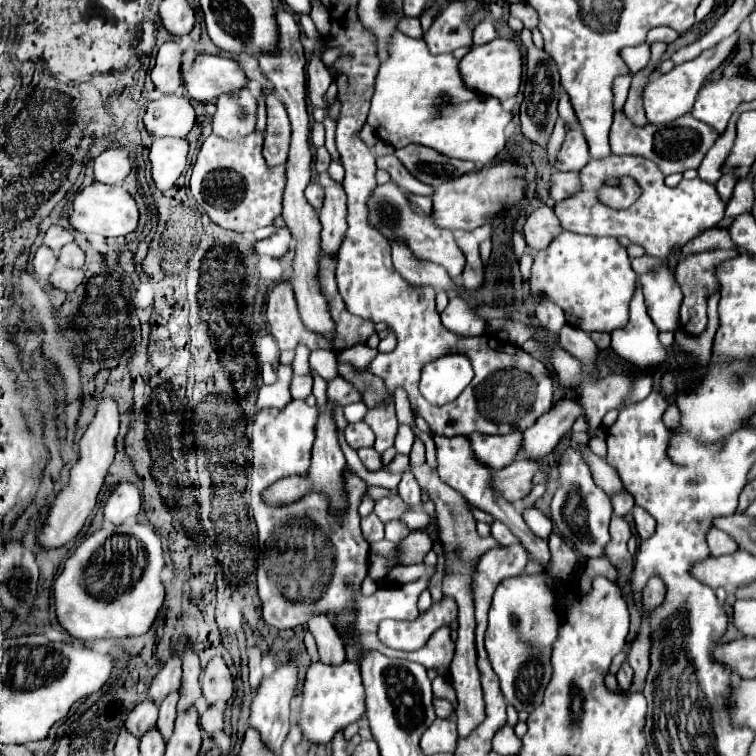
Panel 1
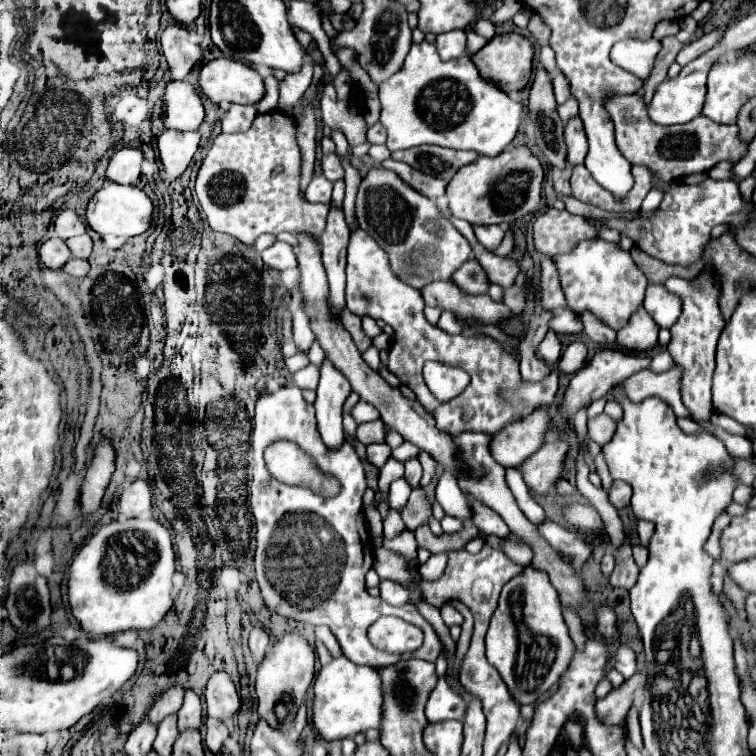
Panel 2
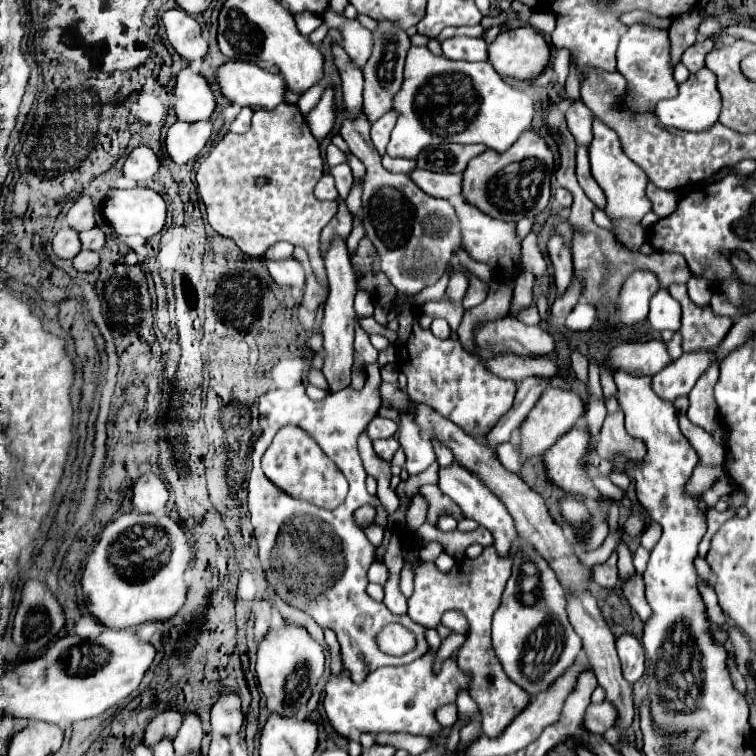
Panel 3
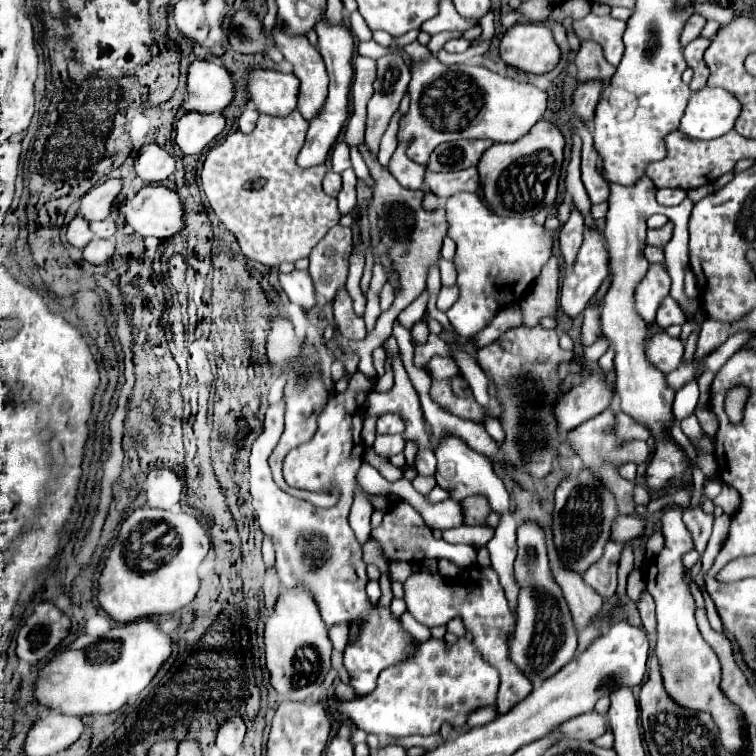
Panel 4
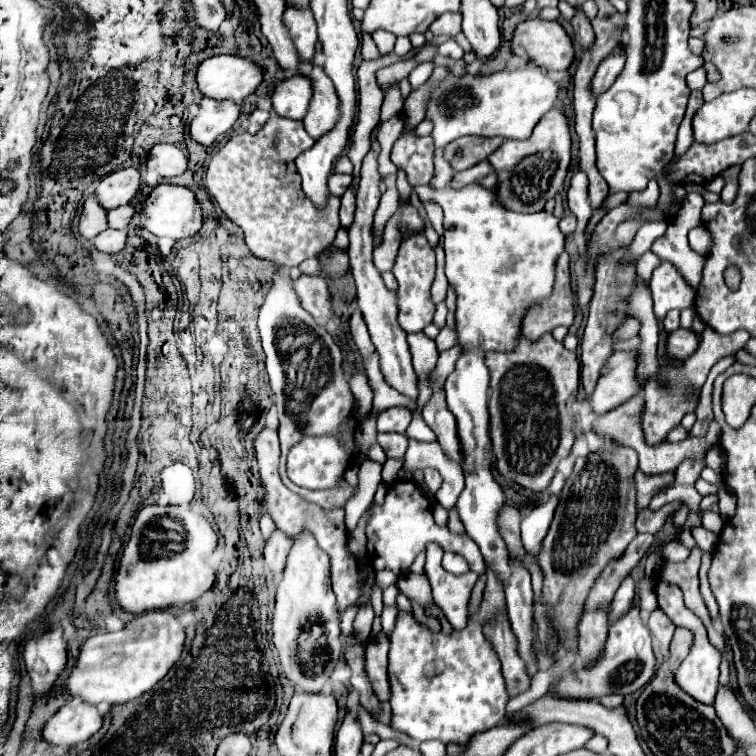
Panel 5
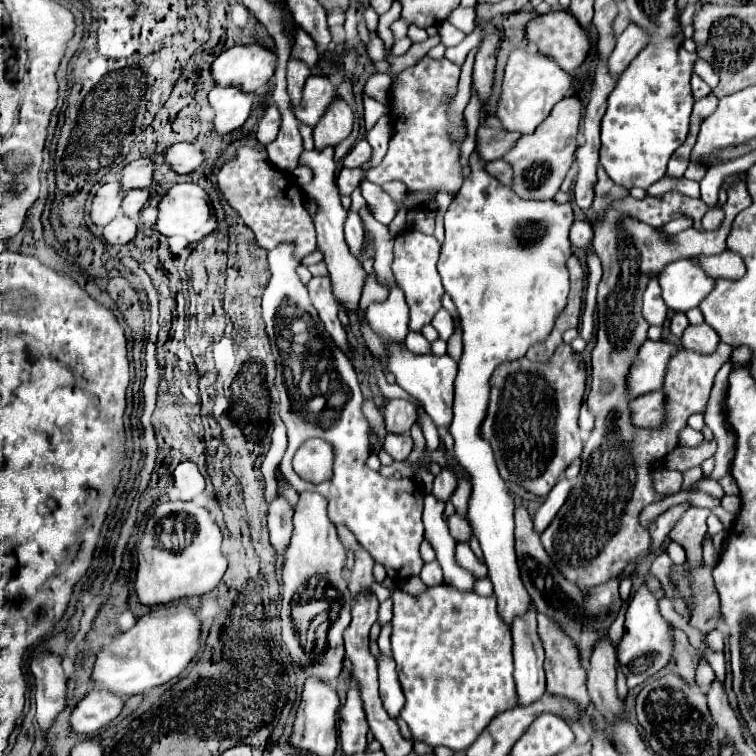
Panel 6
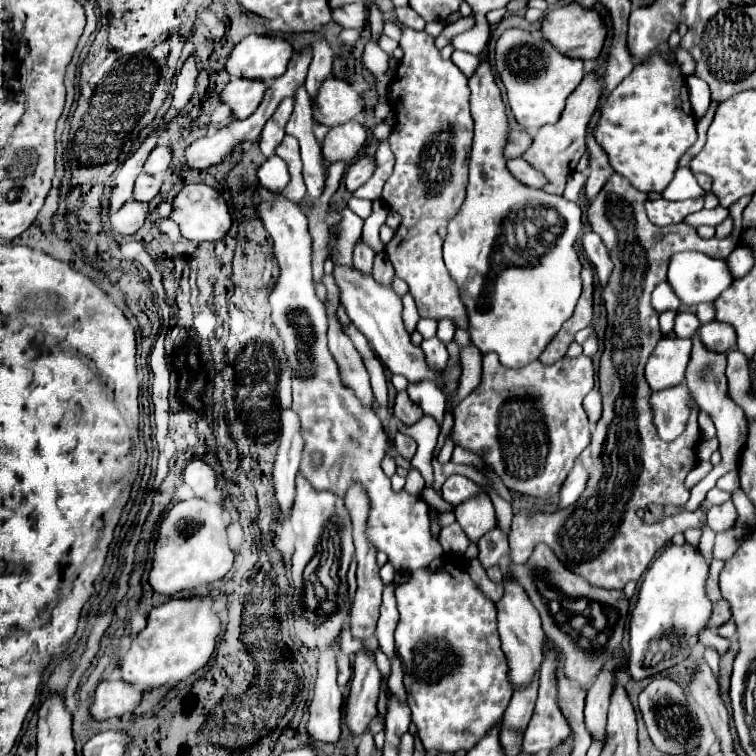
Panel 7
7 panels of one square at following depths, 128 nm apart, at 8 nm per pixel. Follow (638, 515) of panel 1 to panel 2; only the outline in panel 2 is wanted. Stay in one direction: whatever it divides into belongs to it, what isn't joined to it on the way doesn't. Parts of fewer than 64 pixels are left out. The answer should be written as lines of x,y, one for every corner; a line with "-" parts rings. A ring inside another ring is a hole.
640,520
640,522
638,522
638,536
640,536
642,546
646,546
646,544
650,542
652,532
654,532
654,524
652,524
652,522
646,522
646,520

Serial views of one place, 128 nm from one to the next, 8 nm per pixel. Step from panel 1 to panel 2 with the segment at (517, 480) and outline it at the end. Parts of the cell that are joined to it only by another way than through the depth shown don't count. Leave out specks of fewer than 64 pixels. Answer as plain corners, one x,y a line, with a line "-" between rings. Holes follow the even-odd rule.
548,440
536,454
532,454
522,466
522,476
530,490
536,494
548,494
552,492
554,484
562,476
564,460
570,450
570,444
566,440

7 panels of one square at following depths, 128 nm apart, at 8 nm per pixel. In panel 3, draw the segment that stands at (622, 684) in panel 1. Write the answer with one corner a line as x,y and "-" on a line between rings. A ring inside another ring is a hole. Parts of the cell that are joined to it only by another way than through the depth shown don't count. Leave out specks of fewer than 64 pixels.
620,634
616,636
616,650
622,662
622,674
624,678
634,684
636,680
642,678
644,674
644,648
642,642
634,634

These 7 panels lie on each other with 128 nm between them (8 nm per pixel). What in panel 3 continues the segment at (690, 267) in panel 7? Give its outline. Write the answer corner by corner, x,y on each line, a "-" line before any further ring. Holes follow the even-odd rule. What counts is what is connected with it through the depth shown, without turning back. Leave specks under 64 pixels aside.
636,270
622,286
618,298
620,322
626,326
644,322
648,318
650,298
660,290
658,276
648,270

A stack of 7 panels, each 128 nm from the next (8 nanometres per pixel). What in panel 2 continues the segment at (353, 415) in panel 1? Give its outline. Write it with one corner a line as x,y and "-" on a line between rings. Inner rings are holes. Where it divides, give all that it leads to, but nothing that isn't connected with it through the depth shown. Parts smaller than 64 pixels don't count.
360,400
360,402
350,410
350,416
354,418
357,424
362,424
376,420
376,418
380,418
380,412
378,412
372,404
368,404
368,402

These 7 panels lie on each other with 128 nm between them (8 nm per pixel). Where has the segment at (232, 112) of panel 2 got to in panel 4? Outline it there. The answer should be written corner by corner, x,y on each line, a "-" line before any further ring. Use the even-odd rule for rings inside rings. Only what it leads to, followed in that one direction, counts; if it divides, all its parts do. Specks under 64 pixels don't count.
244,110
242,116
240,116
240,120
238,120
238,124
240,124
240,132
244,132
244,134
252,132
254,126
256,126
258,116
260,116
258,110

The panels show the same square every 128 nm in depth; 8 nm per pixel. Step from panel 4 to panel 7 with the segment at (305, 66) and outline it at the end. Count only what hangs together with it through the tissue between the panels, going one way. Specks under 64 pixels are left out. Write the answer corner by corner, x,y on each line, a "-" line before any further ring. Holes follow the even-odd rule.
350,120
342,126
334,126
322,144
324,158
330,164
352,162
354,158
358,158
360,150
364,150
366,138
366,130
356,120

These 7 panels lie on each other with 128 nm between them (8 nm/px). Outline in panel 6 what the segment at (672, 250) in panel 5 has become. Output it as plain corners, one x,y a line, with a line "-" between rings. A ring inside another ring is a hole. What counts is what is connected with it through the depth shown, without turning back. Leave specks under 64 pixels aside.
722,252
718,256
698,256
696,260
700,260
704,270
710,272
710,276
716,276
716,278
738,280
746,274
742,256
734,254
734,252

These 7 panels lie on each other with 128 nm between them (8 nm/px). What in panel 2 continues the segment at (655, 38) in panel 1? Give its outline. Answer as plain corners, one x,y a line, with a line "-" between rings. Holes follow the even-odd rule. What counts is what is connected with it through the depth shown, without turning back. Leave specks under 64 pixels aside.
662,20
654,28
654,38
662,40
664,36
674,36
678,34
678,20

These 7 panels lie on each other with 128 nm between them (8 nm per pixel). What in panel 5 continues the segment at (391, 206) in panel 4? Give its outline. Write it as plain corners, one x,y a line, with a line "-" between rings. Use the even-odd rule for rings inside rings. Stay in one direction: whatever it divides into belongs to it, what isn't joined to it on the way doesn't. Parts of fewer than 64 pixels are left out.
410,202
404,204
404,206
400,206
400,208
402,208
402,224
406,224
412,232
422,232
424,222
422,222
422,218
418,216
416,208
414,208

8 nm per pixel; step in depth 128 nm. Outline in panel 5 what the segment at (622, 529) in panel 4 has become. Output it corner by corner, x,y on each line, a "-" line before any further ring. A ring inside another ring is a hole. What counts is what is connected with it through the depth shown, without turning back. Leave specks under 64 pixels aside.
670,502
670,504
664,504
664,506
662,506
660,510
656,510
656,512
650,510
650,508
642,508
642,510
638,512
636,530
638,530
638,532
650,532
650,534
658,532
658,530
664,526
666,518
672,516
680,506
682,506
682,502

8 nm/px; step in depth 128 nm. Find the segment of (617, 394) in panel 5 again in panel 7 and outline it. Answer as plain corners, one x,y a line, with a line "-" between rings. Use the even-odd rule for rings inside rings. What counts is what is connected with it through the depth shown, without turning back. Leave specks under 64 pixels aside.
664,336
656,344
646,364
646,380
650,388
664,390
682,384
690,352
692,352
692,340

